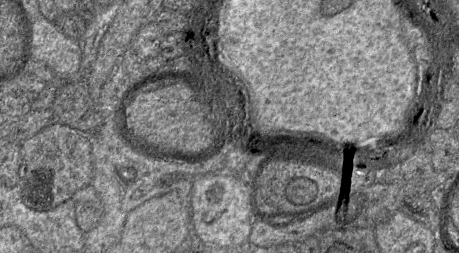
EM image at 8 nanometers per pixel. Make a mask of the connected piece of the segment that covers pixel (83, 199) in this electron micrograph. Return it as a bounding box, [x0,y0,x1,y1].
[71,184,104,233]

